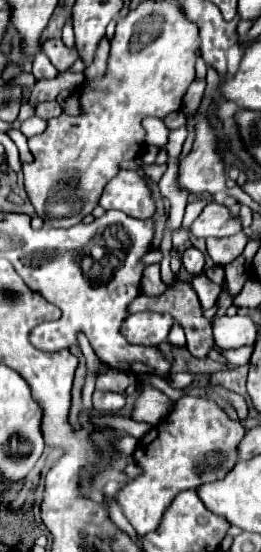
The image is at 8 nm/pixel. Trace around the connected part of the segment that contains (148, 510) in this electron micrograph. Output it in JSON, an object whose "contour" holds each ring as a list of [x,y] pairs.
{"contour":[[[181,397],[165,421],[139,439],[133,459],[141,467],[141,473],[117,495],[123,515],[133,525],[137,535],[157,529],[163,511],[177,493],[223,479],[239,461],[235,445],[243,439],[243,433],[245,429],[241,421],[229,419],[213,401],[201,397]]]}

